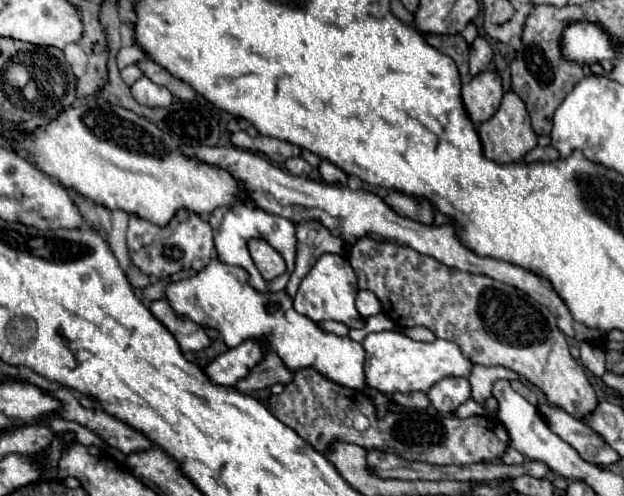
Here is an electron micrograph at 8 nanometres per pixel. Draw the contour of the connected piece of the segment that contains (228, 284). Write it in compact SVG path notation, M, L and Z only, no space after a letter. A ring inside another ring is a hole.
M213 256L211 262L193 278L173 282L173 308L179 312L179 316L187 316L203 328L219 330L229 348L235 348L249 338L267 336L267 350L275 350L287 368L301 370L313 366L317 372L323 372L323 376L335 380L337 384L355 390L365 388L365 350L359 342L351 340L349 336L337 336L321 330L317 322L293 308L293 300L285 290L273 294L257 292L249 284L247 270L239 266L229 266ZM269 298L279 300L279 310L275 314L265 310Z

